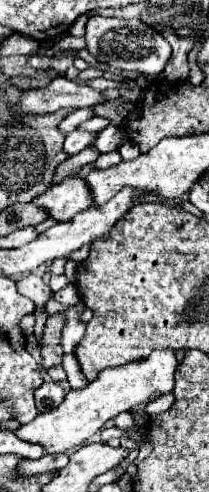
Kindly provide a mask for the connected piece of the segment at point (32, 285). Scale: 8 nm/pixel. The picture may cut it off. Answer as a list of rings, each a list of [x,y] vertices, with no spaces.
[[[28,274],[28,276],[22,276],[16,280],[16,286],[18,286],[18,292],[22,296],[28,296],[36,306],[44,306],[50,298],[50,286],[40,280],[40,276],[36,274]]]

